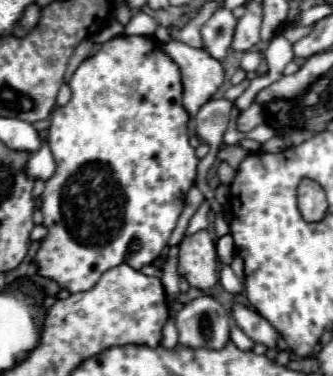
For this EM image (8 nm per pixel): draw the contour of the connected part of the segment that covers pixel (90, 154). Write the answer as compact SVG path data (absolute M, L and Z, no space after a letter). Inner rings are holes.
M120 35L114 37L110 41L106 41L98 53L94 53L92 57L86 57L80 67L74 71L72 79L70 79L70 89L72 89L72 99L62 105L56 107L52 113L52 121L50 121L50 129L48 129L48 147L54 155L56 161L56 171L54 175L44 183L44 193L40 195L40 211L44 215L42 225L48 229L46 237L40 239L40 249L36 251L34 263L38 267L38 275L48 277L56 283L60 283L60 287L68 289L70 293L80 293L80 291L88 291L92 289L100 275L116 265L120 265L122 261L126 261L132 269L140 271L144 265L156 263L162 257L162 249L166 247L178 217L182 213L184 207L184 197L188 193L188 189L194 185L196 179L196 167L198 167L198 157L194 153L194 149L188 143L188 113L182 107L182 81L180 81L180 69L178 65L162 51L160 43L154 37L134 37L134 35ZM138 237L140 239L140 251L128 255L128 243L130 239Z

